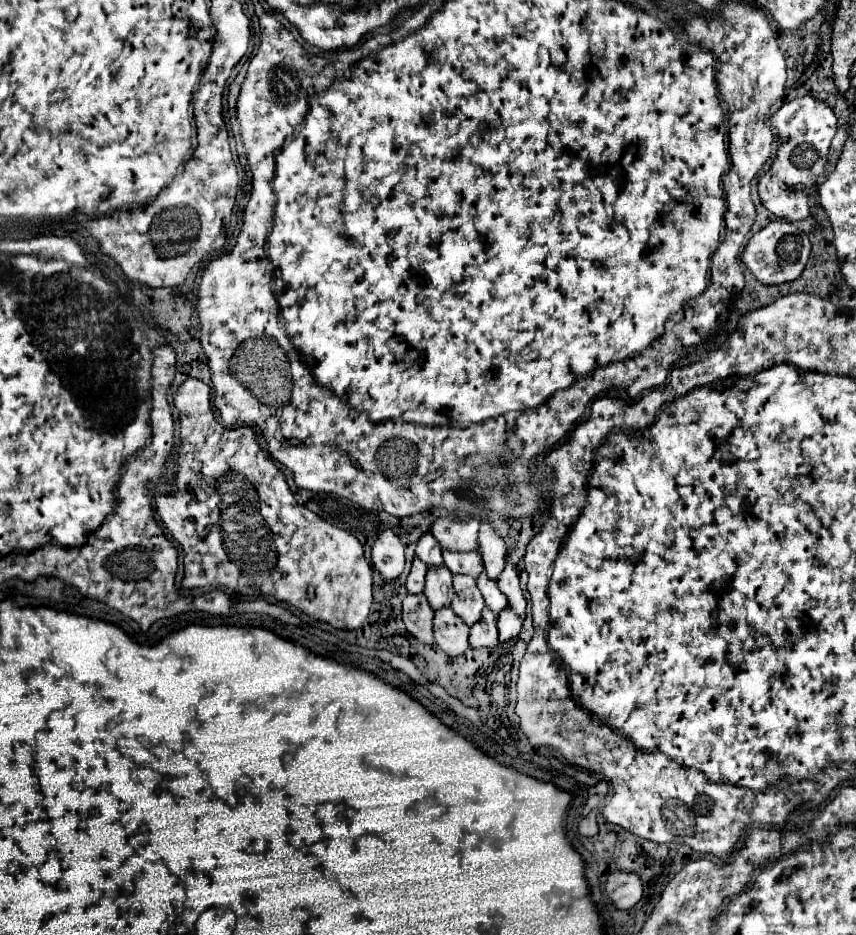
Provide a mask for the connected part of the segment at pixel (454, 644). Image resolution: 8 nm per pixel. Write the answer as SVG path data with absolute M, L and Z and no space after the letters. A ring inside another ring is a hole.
M442 609L434 615L434 641L448 655L458 657L468 651L470 629L452 613L452 609Z

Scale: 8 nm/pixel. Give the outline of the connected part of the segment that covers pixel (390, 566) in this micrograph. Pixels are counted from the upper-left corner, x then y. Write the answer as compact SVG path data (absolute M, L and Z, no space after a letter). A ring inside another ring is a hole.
M384 531L372 547L372 565L384 583L394 583L404 569L404 545L394 531Z

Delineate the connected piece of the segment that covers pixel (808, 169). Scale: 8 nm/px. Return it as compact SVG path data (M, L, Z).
M800 97L784 103L772 117L770 123L778 131L778 151L776 159L758 183L758 193L762 205L780 219L790 223L806 219L810 215L808 189L816 183L818 175L824 171L830 141L836 133L836 115L832 109L812 97Z

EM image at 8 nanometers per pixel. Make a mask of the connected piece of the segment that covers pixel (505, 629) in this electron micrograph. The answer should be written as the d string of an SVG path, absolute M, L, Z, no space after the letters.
M504 609L504 613L500 613L500 617L498 617L500 643L508 643L510 639L514 639L516 633L520 633L520 629L522 629L520 617L516 619L516 613L508 613L508 609Z

